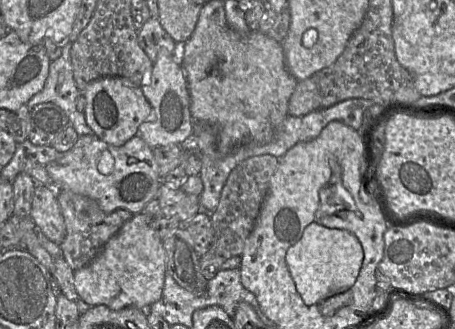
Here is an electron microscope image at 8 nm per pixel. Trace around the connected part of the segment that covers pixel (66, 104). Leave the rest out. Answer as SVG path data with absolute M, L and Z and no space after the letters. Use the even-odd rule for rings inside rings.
M67 37L62 45L60 57L51 61L49 74L40 92L35 94L24 107L34 107L40 103L51 102L66 112L71 127L79 136L92 135L93 132L86 123L85 116L76 107L76 101L81 91L73 77L70 49L73 42Z

